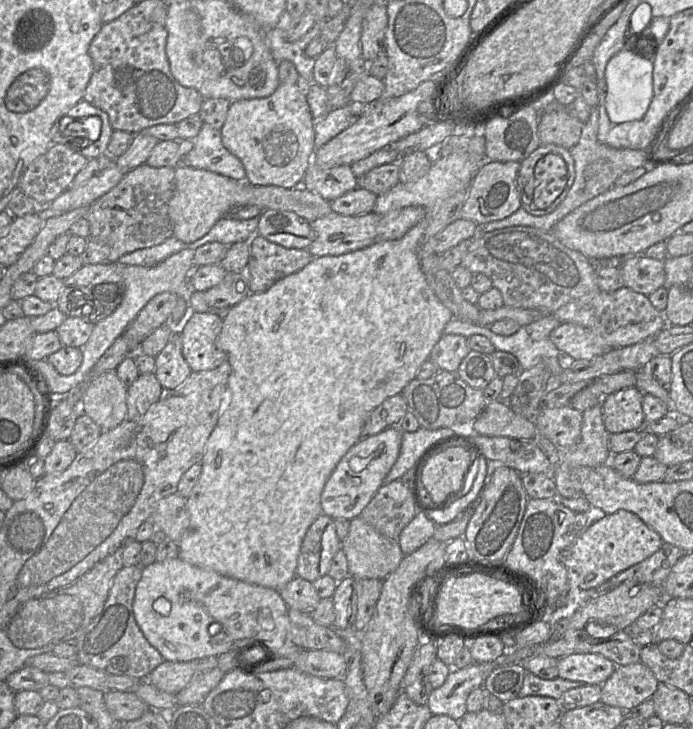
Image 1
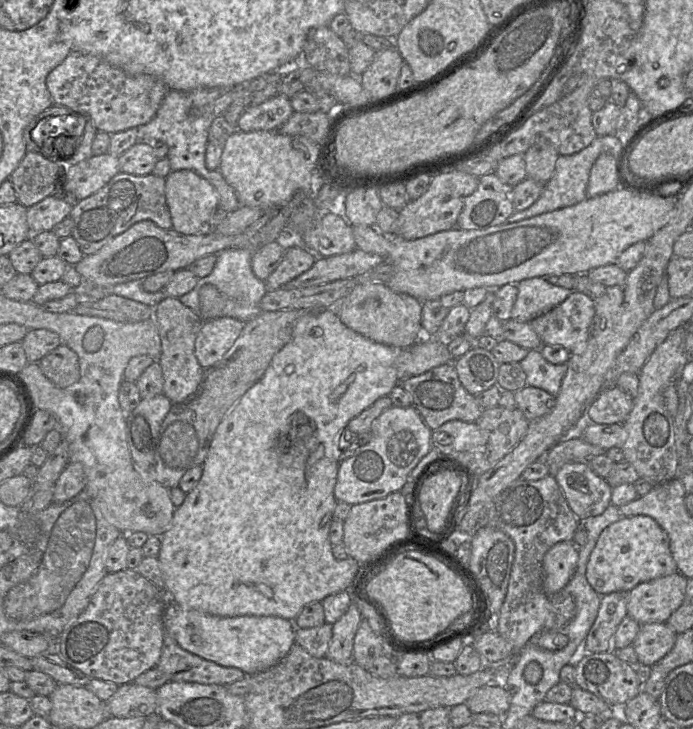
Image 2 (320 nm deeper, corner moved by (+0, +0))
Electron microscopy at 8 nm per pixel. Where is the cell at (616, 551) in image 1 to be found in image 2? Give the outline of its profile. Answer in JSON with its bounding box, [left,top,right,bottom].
[586,515,677,596]

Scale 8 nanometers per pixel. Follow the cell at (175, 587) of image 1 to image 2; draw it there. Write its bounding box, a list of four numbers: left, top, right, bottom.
[164,599,295,674]

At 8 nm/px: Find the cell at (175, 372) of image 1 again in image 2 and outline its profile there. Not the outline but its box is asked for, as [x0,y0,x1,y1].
[153,297,204,403]

